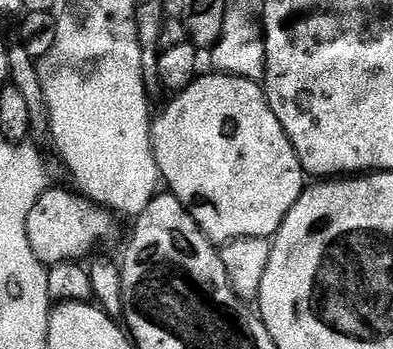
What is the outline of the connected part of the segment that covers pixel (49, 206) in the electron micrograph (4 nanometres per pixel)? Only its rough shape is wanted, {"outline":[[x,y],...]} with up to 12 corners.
{"outline":[[51,187],[27,213],[41,265],[83,261],[113,217]]}

